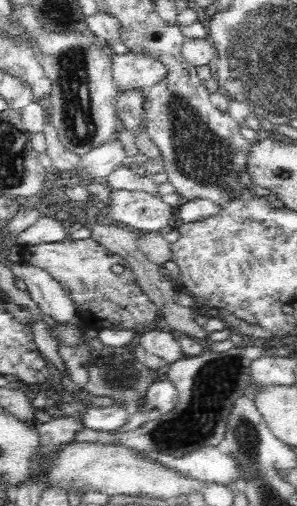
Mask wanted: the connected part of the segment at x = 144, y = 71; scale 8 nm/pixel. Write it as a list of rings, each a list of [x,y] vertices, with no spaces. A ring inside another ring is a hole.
[[[147,52],[119,54],[113,57],[112,76],[118,90],[153,87],[169,77],[169,66]]]

